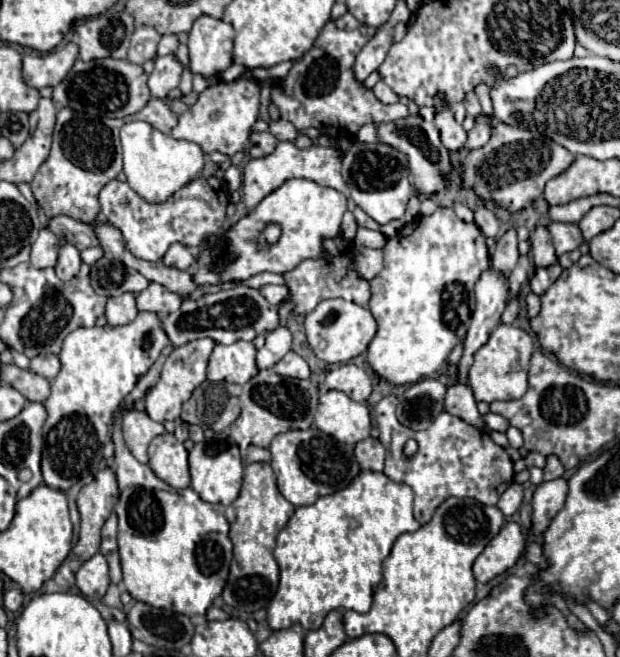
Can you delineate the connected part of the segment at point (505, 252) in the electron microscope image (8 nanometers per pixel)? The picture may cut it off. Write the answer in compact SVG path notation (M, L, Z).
M509 228L501 238L497 238L497 248L491 254L491 264L493 264L493 268L507 272L507 276L509 276L511 270L515 268L517 260L519 260L517 232L515 232L515 228Z

